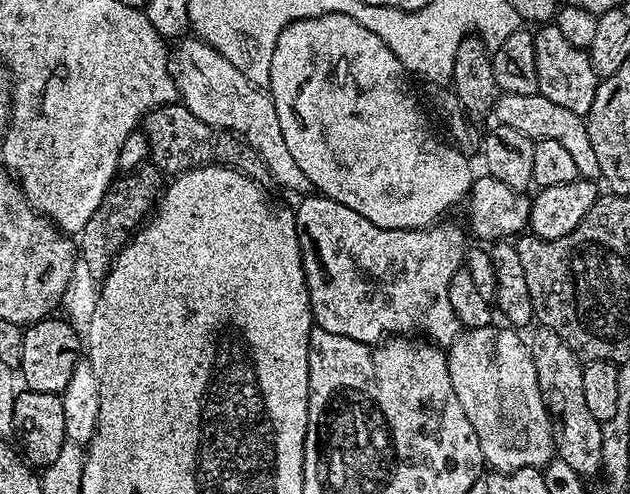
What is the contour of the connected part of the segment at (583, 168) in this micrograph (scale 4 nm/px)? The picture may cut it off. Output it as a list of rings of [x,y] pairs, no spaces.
[[[536,93],[531,96],[519,96],[518,94],[501,94],[491,111],[496,125],[515,128],[515,132],[523,132],[523,136],[532,138],[534,142],[539,140],[556,140],[567,148],[575,163],[578,175],[582,178],[597,180],[601,178],[599,160],[595,156],[595,148],[591,148],[591,136],[587,136],[585,127],[586,119],[580,114],[562,108],[560,104],[554,104],[547,100],[547,96]]]

